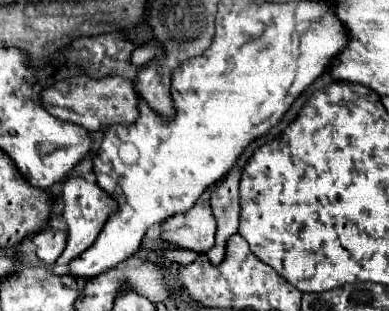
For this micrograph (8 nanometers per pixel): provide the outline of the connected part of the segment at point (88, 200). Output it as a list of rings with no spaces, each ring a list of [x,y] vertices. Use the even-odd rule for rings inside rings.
[[[75,176],[65,180],[63,184],[63,200],[65,200],[65,222],[67,222],[67,246],[63,254],[57,258],[57,264],[69,264],[73,258],[77,258],[81,252],[85,252],[95,238],[99,236],[101,228],[107,222],[107,216],[115,212],[115,200],[103,192],[97,182],[87,182],[83,176]]]

